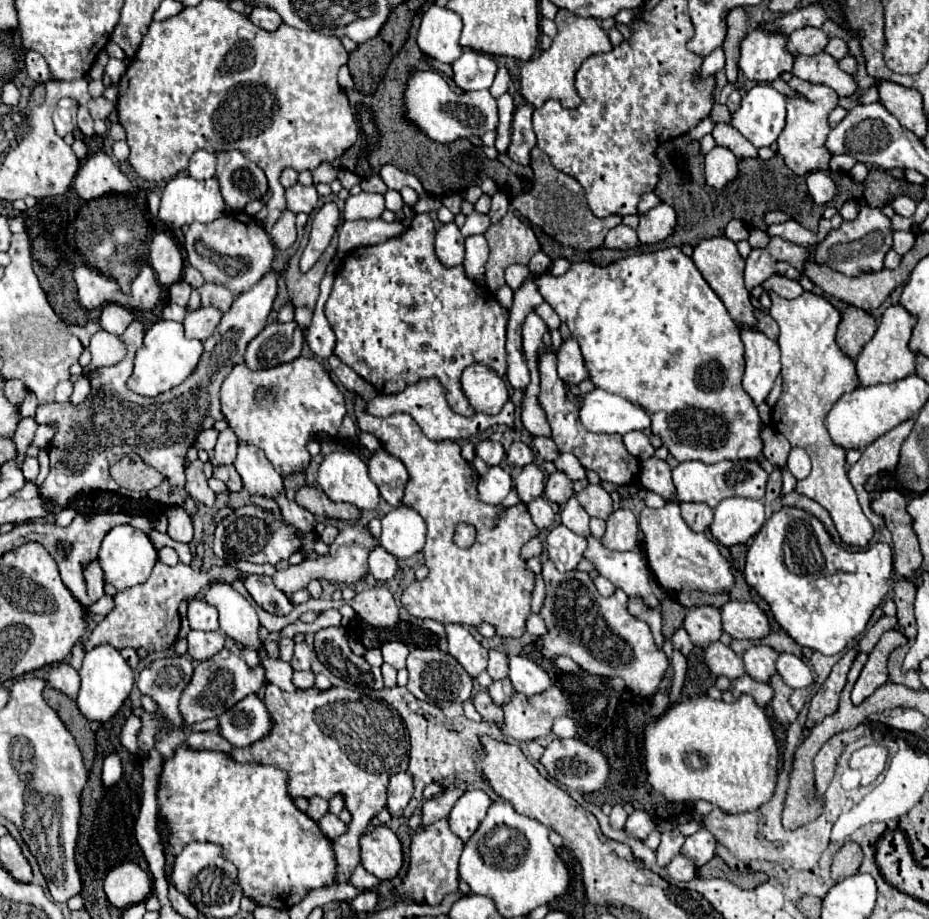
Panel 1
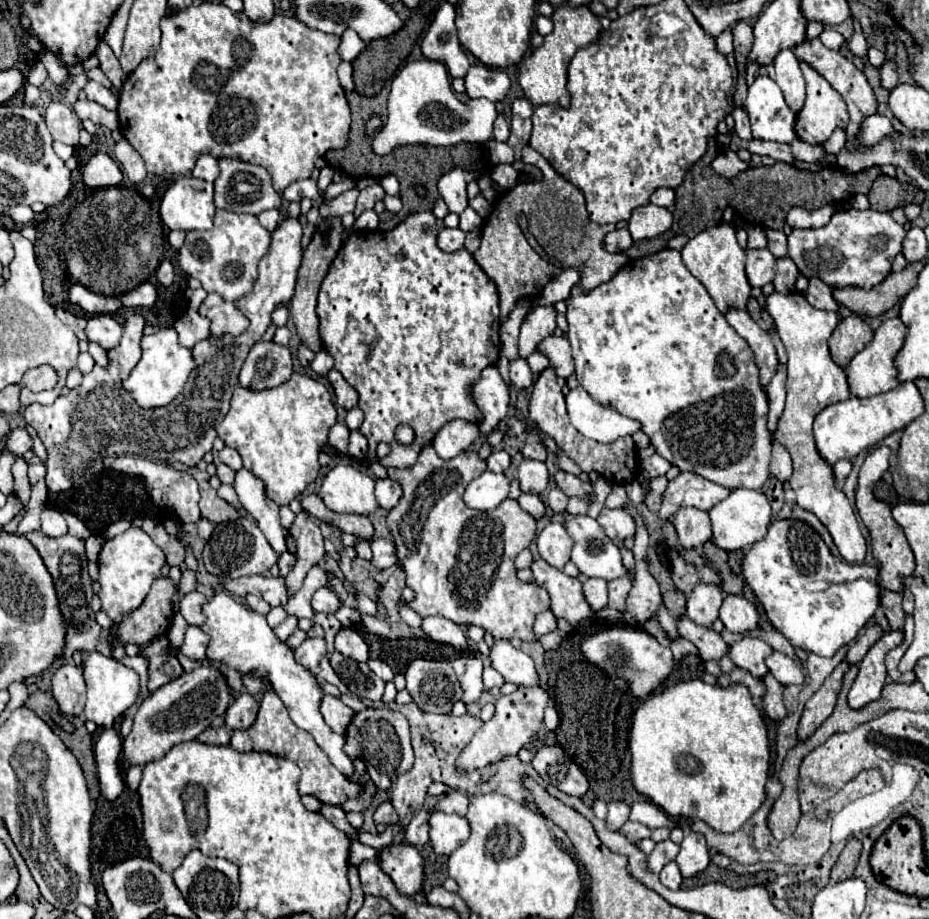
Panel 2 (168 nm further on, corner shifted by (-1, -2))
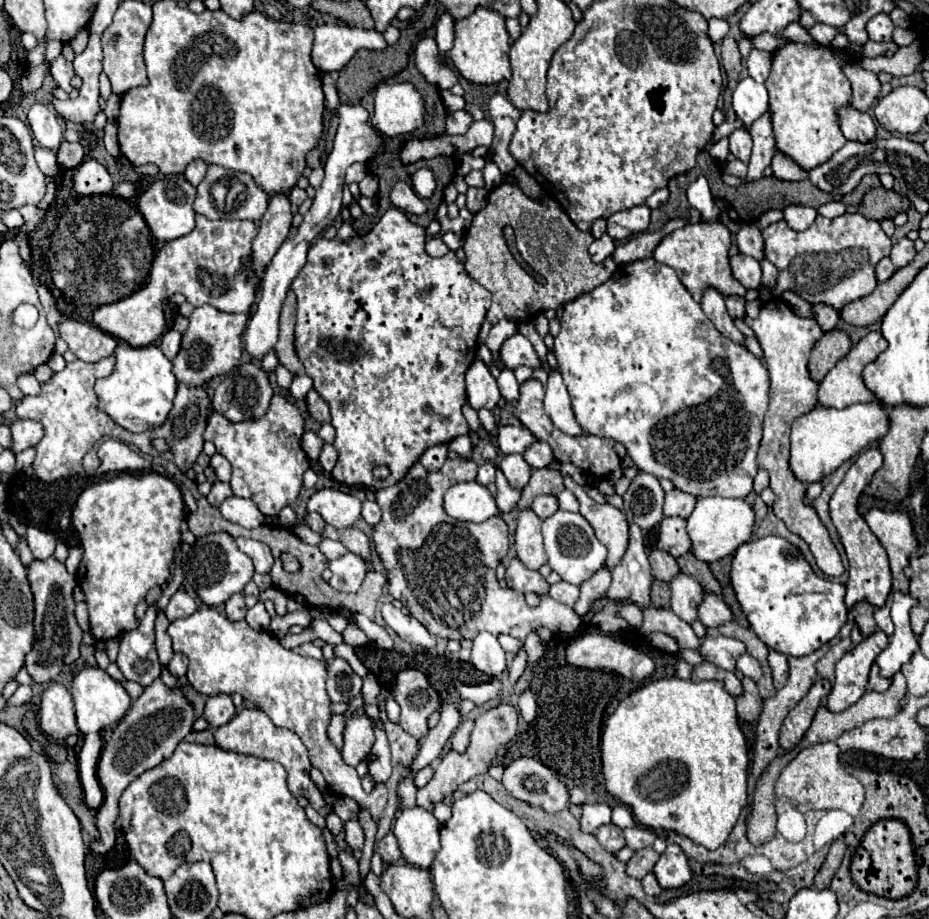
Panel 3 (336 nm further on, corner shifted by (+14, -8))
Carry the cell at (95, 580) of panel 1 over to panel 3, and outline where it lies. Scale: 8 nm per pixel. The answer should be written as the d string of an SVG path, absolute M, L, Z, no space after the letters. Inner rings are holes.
M80 601L80 603L76 603L76 621L78 621L78 625L84 629L84 631L88 631L90 629L90 625L88 625L88 607L86 607L86 603L84 601Z

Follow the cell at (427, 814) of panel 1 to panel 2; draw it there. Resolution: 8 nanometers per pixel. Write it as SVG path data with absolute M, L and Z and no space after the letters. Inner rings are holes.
M429 809L415 813L411 823L405 827L405 841L411 845L425 845L429 841Z

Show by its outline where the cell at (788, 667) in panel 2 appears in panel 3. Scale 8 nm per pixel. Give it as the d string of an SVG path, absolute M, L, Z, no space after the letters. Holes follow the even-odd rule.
M744 653L744 655L738 657L738 661L736 661L736 671L742 673L744 677L750 677L752 681L758 681L758 679L762 677L760 663L758 663L752 655L748 655L748 653Z

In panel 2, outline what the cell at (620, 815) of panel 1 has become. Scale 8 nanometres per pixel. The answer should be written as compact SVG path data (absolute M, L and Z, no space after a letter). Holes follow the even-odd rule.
M611 801L609 805L609 815L607 815L607 829L609 831L619 831L621 825L629 819L631 807L625 805L623 801Z

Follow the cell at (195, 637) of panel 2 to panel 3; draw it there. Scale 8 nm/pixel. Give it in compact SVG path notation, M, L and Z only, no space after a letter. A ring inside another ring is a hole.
M174 653L172 661L168 663L168 671L174 677L184 677L186 669L188 669L188 657L184 657L184 653Z

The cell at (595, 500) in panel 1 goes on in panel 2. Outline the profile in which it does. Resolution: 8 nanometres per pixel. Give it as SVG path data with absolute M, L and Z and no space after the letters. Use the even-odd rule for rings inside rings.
M559 471L555 475L557 487L567 495L567 497L593 497L593 485L587 481L581 481L575 475L569 475L565 471Z

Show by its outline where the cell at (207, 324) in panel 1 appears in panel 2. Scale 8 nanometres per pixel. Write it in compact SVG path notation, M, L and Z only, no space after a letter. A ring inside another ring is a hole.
M189 309L187 313L183 313L177 323L175 323L175 331L179 333L179 343L187 349L193 349L195 343L199 343L201 339L207 339L211 333L211 321L203 315L199 315L197 311Z

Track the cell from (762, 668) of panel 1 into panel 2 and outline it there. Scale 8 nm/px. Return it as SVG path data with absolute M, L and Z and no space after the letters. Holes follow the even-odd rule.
M743 637L741 641L737 641L735 645L729 647L731 661L737 667L747 669L755 677L763 677L769 673L765 659L771 653L773 651L771 651L771 647L767 647L767 643L763 643L761 639L753 639L753 637Z

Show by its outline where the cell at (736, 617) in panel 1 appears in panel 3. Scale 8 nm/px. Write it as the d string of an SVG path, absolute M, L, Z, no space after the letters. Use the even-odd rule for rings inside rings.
M704 593L704 599L698 607L698 619L704 627L718 627L732 619L732 611L722 601L722 597L714 593Z

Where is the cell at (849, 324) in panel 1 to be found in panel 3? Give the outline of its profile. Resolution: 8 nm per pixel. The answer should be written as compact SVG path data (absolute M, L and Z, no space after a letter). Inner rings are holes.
M828 331L824 333L814 349L812 349L812 355L810 355L810 363L808 363L808 371L810 371L810 377L814 381L822 381L826 377L826 373L842 359L846 357L846 353L850 351L850 337L844 333L844 331Z

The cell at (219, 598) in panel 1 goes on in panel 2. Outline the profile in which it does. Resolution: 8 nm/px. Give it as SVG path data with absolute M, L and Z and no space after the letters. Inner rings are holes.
M225 591L215 593L203 605L203 613L207 615L207 621L201 625L201 629L205 633L209 633L209 637L211 637L207 657L213 663L225 663L229 667L239 669L241 673L255 669L261 677L269 677L275 693L287 707L291 721L297 727L301 727L303 731L307 731L309 735L313 735L315 743L319 745L321 751L327 753L329 761L341 773L351 777L355 767L353 767L353 761L343 753L343 737L337 735L335 731L331 731L331 727L323 721L323 717L319 713L319 703L321 703L323 691L321 691L317 679L303 665L297 665L297 661L293 659L293 651L283 641L279 641L275 637L273 629L265 621L265 615L259 615L259 613L251 611L249 607L237 603Z

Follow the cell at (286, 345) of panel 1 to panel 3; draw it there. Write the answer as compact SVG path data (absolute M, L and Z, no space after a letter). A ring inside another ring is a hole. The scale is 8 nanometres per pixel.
M250 361L242 367L236 367L232 373L226 375L226 379L222 379L222 383L214 391L212 409L216 413L228 417L228 421L232 421L232 423L252 421L256 417L264 417L264 413L268 411L270 399L272 399L272 387L270 387L266 371L262 367L258 367L258 363Z

